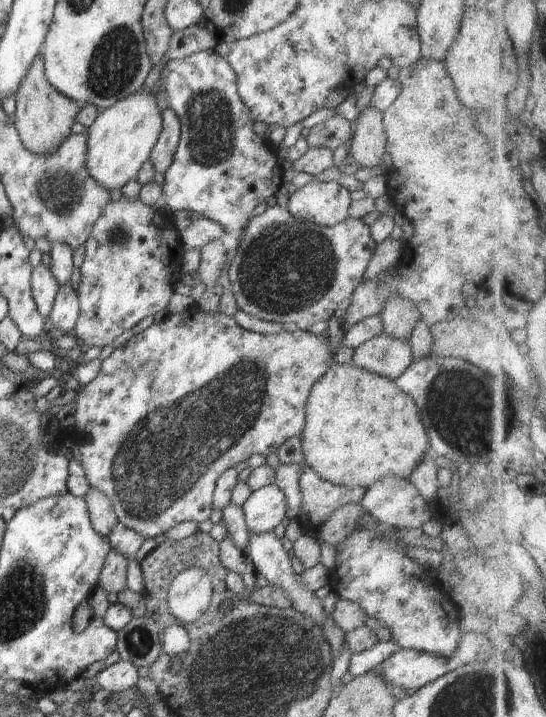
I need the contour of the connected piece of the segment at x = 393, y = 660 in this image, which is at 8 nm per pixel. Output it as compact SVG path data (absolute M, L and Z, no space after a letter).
M400 648L380 664L377 671L391 687L418 691L426 684L445 676L449 672L447 664L448 661L438 656Z

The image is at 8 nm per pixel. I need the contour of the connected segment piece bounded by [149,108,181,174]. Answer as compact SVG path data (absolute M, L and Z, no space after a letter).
M170 108L161 112L162 133L149 157L149 162L157 171L165 174L172 165L174 154L177 152L181 127L178 118Z

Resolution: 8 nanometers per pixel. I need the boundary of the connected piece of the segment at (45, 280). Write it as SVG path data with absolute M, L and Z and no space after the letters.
M44 264L33 268L31 288L38 313L48 322L60 286Z

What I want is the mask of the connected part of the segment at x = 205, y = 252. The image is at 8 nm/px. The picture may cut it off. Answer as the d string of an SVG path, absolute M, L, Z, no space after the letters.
M220 239L208 242L201 250L198 268L201 282L208 288L219 288L218 278L226 267L227 249Z

